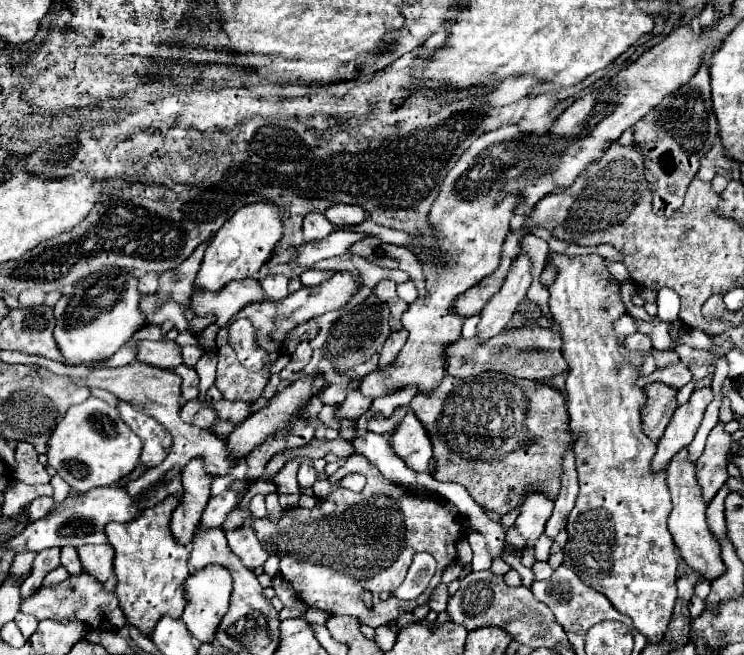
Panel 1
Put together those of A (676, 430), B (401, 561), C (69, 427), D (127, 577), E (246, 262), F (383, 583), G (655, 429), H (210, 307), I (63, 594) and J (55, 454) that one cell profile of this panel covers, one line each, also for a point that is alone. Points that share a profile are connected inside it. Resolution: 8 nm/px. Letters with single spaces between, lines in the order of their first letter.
A
B F
C J
D
E
G
H
I

